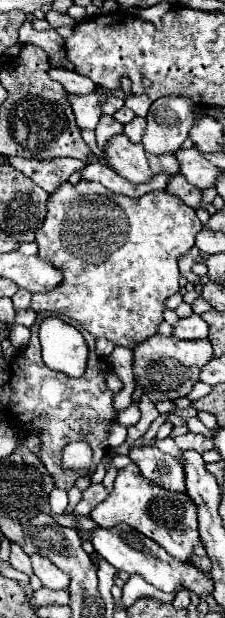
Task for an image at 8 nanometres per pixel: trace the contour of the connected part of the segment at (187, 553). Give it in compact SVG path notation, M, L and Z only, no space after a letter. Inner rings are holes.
M128 464L126 468L118 470L118 476L114 480L114 490L104 502L100 502L90 512L90 518L102 528L110 528L126 522L134 530L152 538L156 544L160 544L170 556L174 556L180 562L192 560L194 544L200 540L198 512L196 512L196 504L192 504L192 498L186 492L172 492L160 488L158 484L152 484L150 480L144 480L136 464Z

